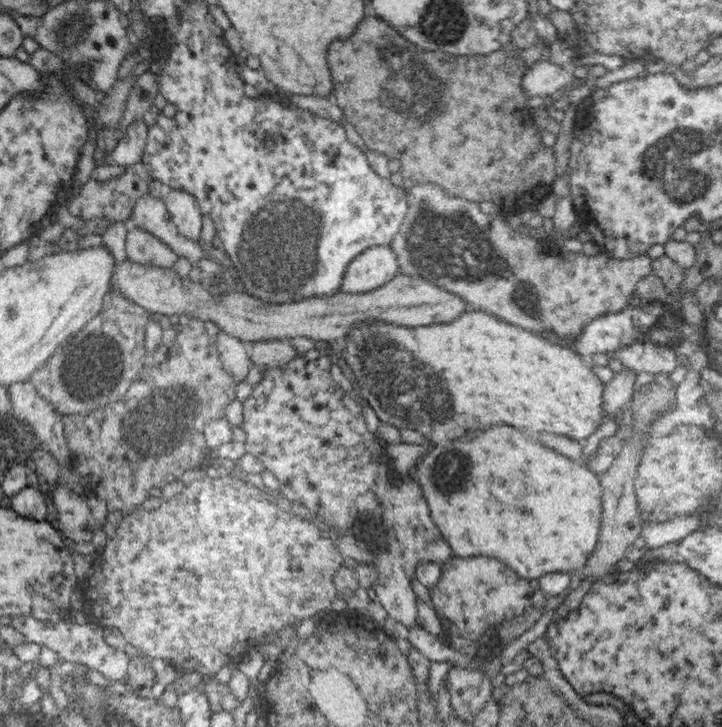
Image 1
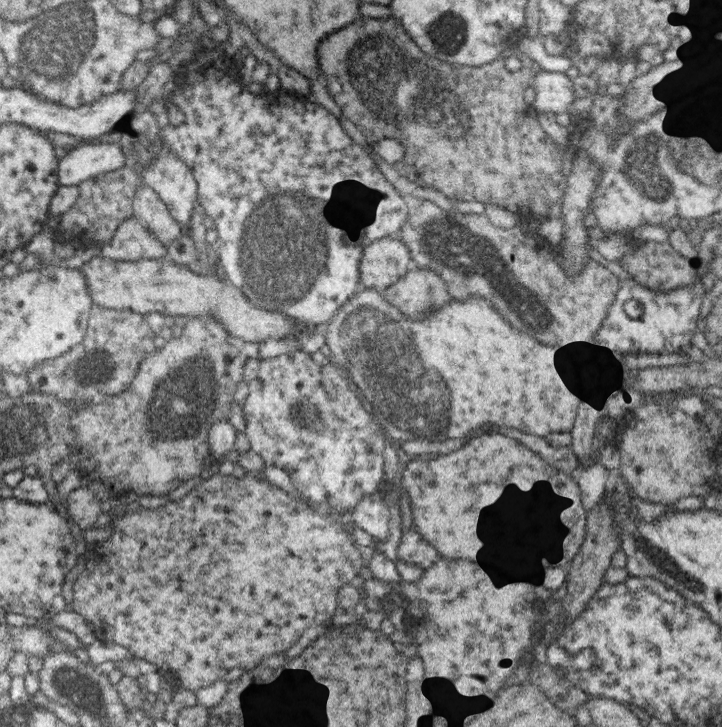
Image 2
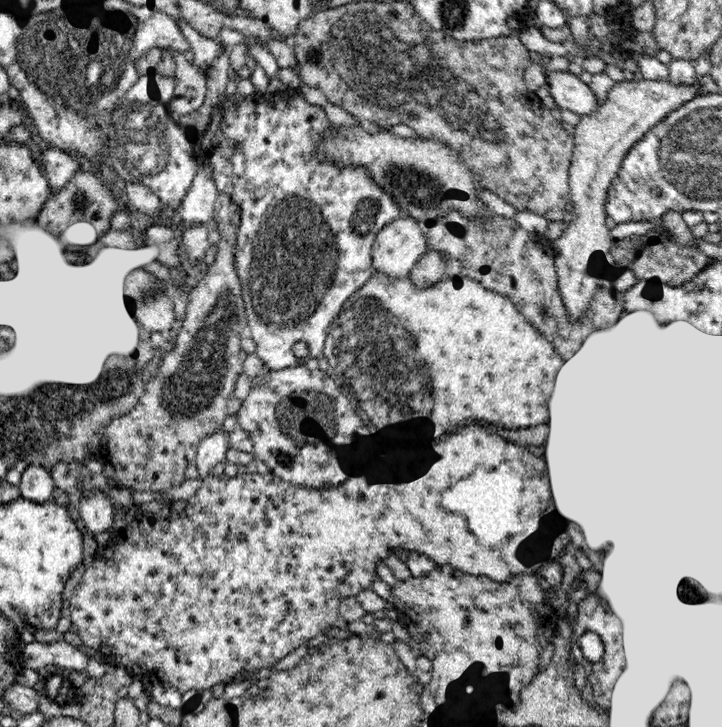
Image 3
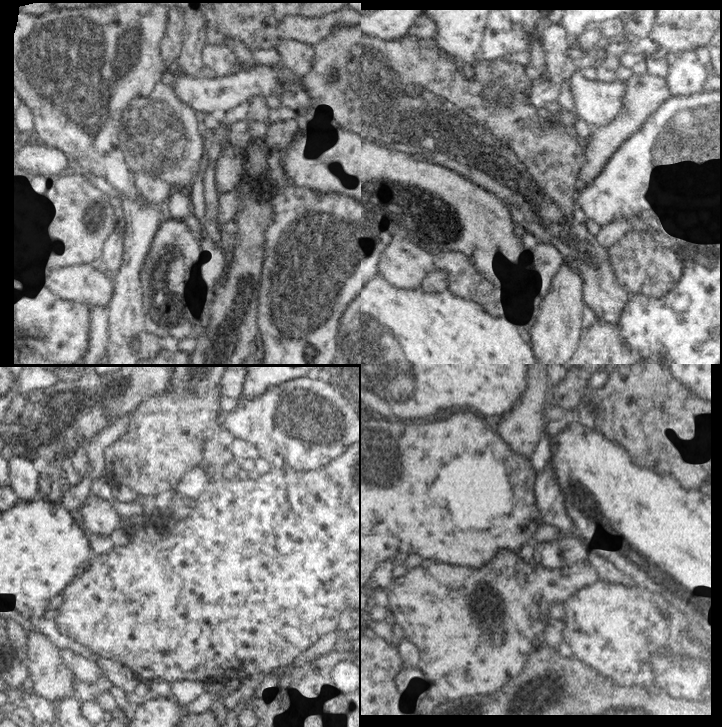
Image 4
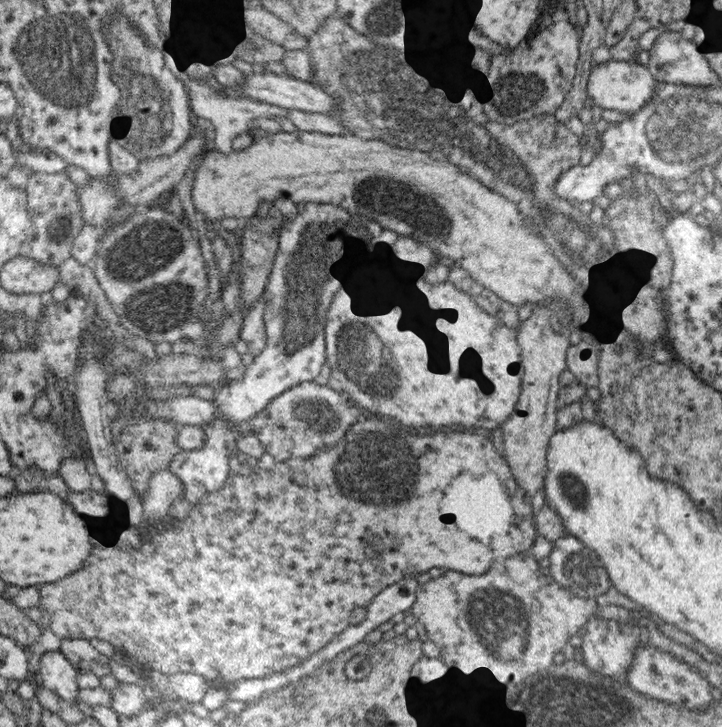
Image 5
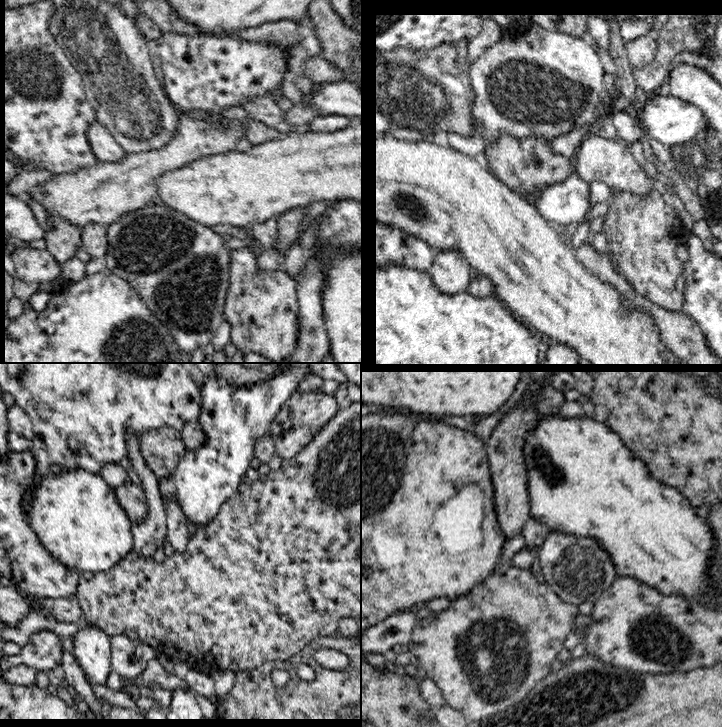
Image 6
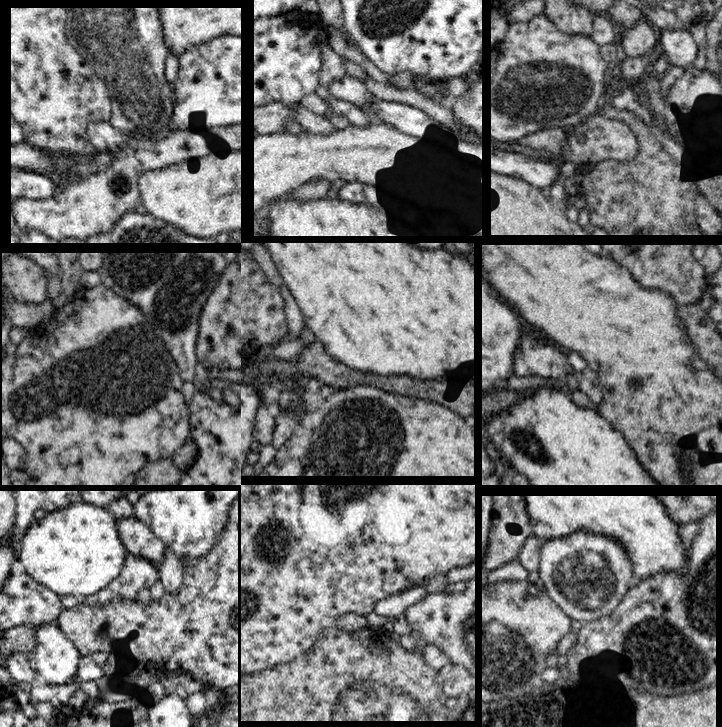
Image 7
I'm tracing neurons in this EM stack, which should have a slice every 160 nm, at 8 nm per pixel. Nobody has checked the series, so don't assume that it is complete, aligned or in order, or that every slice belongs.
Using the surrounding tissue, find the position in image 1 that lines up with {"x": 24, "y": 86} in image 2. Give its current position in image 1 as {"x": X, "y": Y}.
{"x": 36, "y": 75}

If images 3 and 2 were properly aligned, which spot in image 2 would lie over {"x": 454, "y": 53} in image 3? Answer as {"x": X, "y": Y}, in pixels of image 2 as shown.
{"x": 460, "y": 78}

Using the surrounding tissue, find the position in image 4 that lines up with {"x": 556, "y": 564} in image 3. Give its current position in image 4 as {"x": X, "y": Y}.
{"x": 544, "y": 551}

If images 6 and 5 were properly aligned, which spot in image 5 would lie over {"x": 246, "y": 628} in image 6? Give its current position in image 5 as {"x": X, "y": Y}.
{"x": 251, "y": 644}

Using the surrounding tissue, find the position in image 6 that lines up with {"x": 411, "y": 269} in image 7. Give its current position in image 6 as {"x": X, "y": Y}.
{"x": 445, "y": 307}

